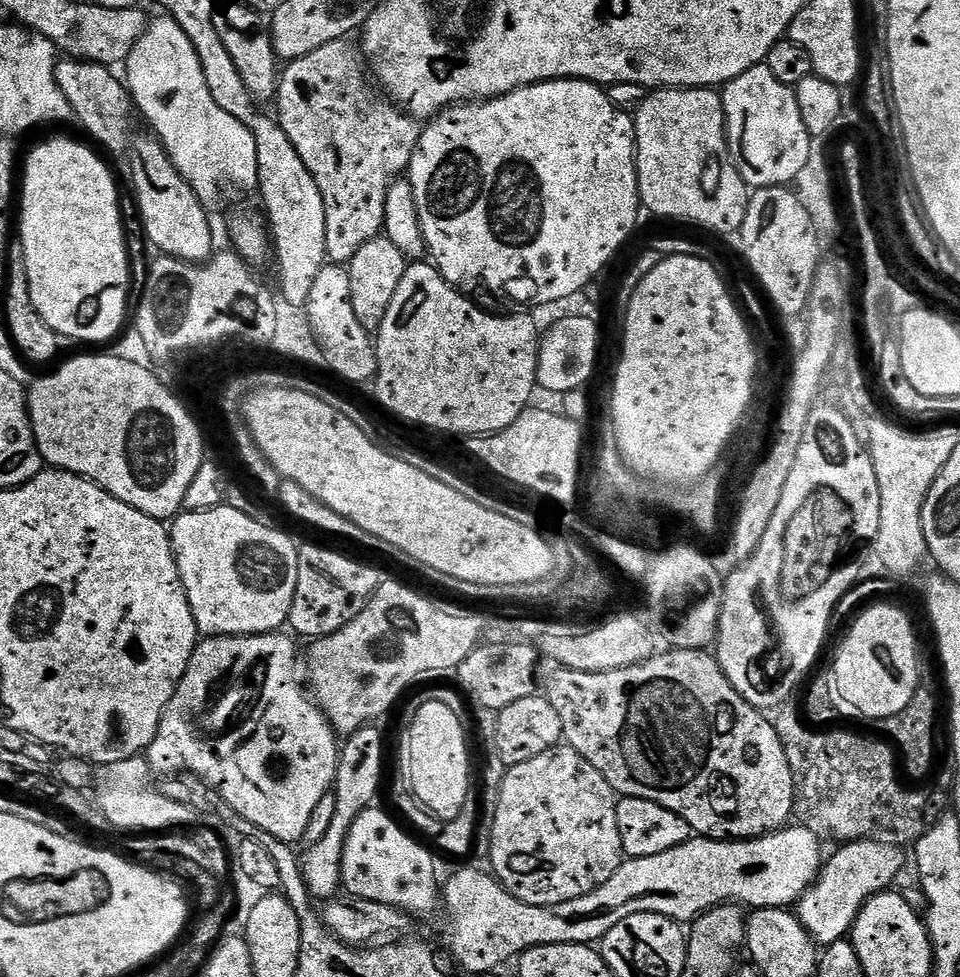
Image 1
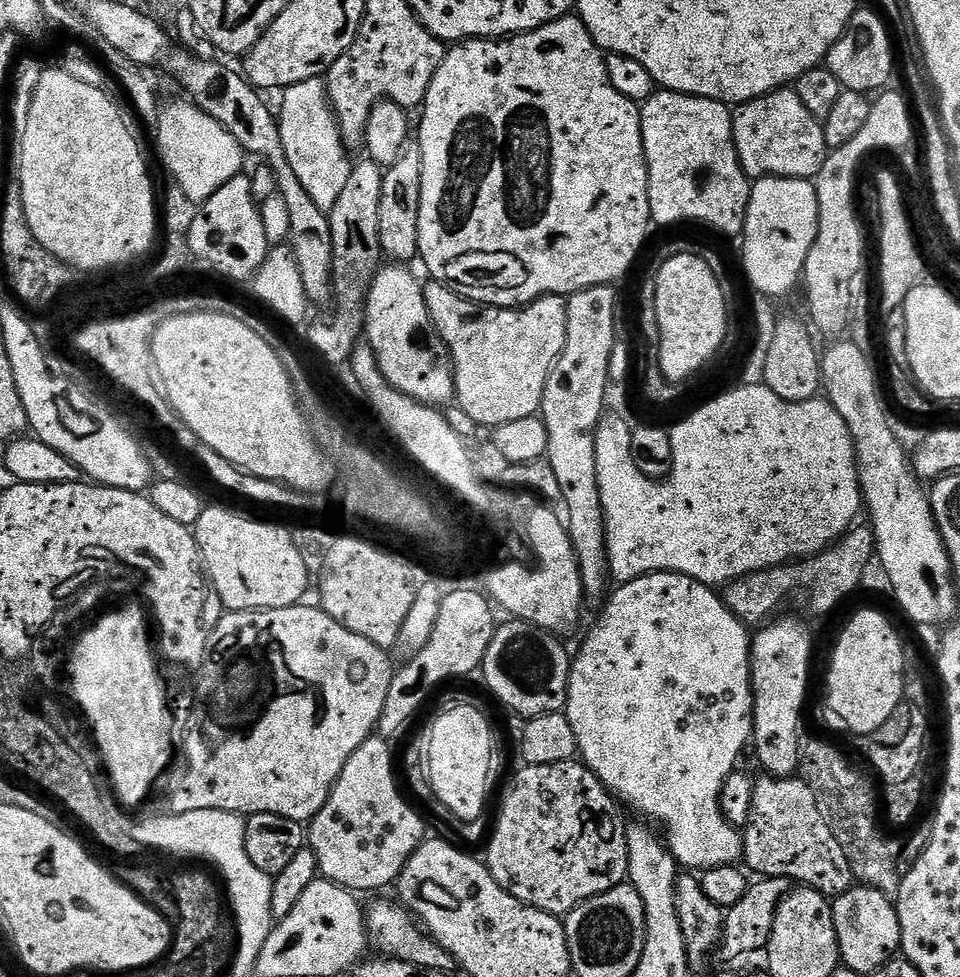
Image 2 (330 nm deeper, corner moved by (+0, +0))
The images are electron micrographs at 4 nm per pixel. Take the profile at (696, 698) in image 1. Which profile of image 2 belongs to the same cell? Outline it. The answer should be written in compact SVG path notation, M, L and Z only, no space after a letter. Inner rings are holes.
M767 774L761 777L761 780L755 781L748 822L742 832L744 838L742 860L745 865L748 863L747 871L757 872L755 875L760 878L785 876L790 882L816 889L827 898L841 896L844 891L853 887L854 877L850 870L850 862L842 846L838 846L838 838L834 838L826 818L822 818L818 802L808 783L803 778L777 778Z

